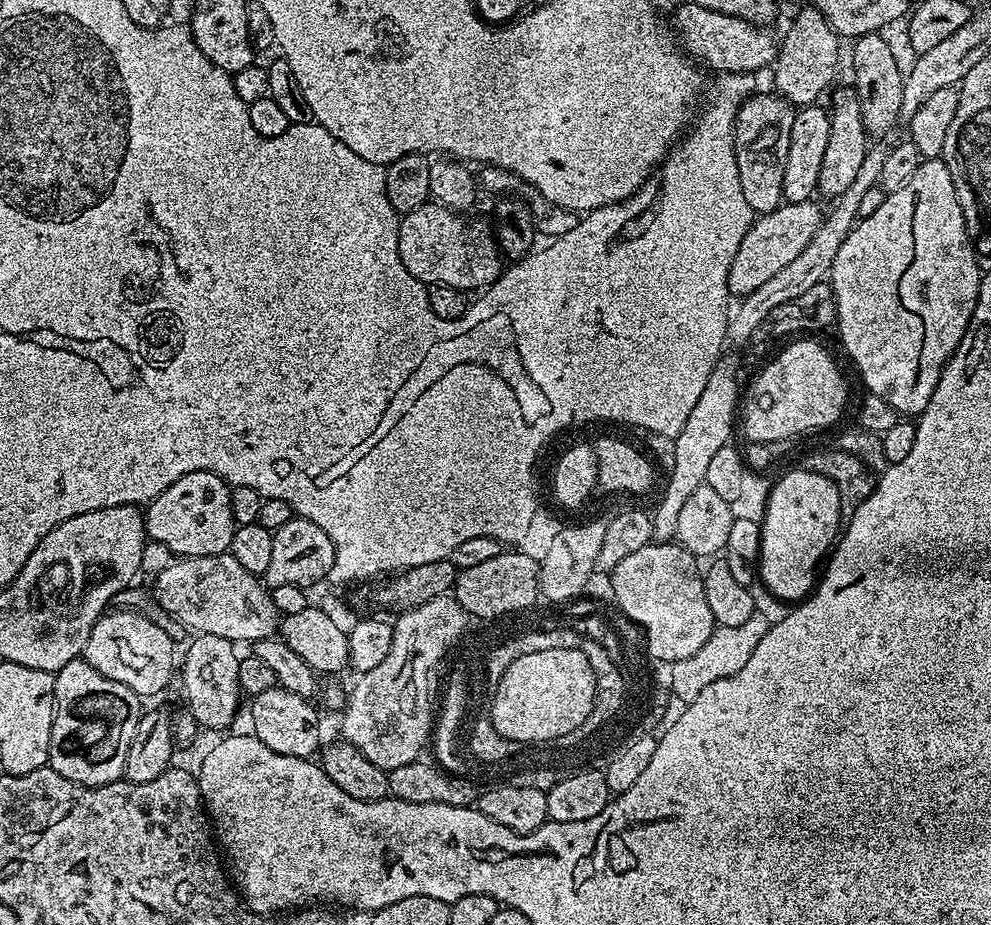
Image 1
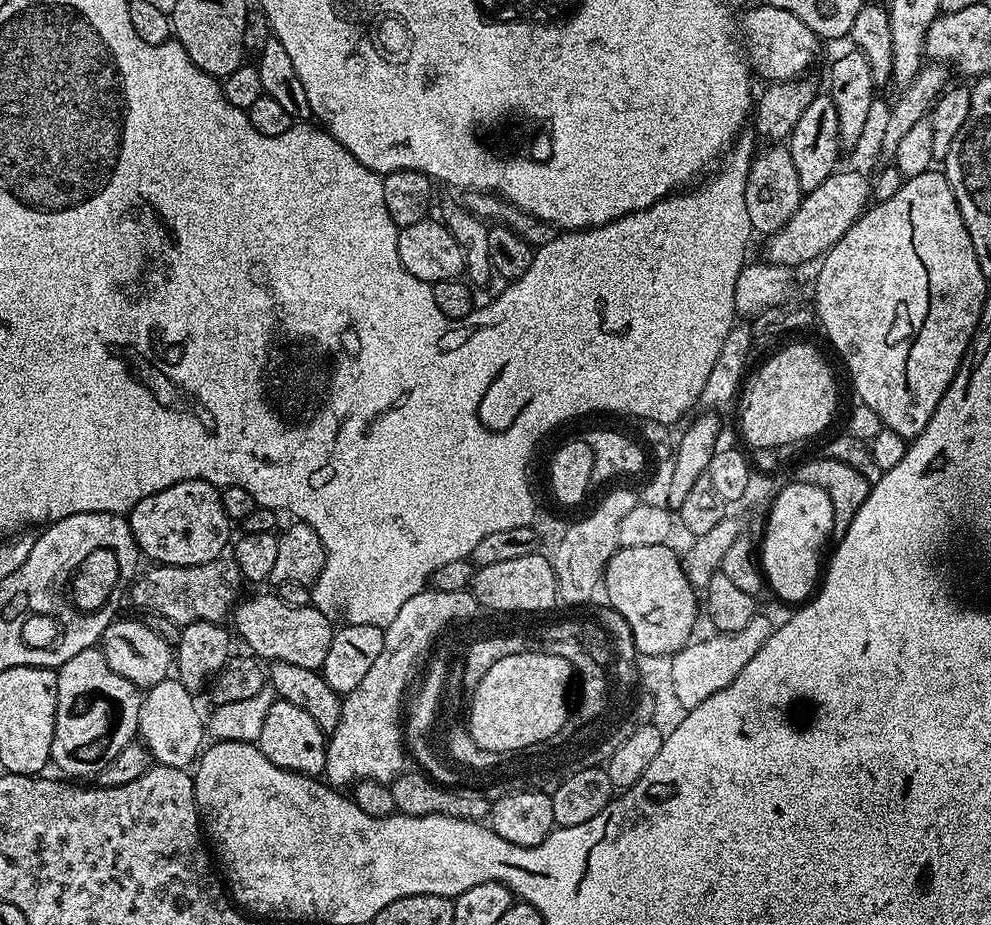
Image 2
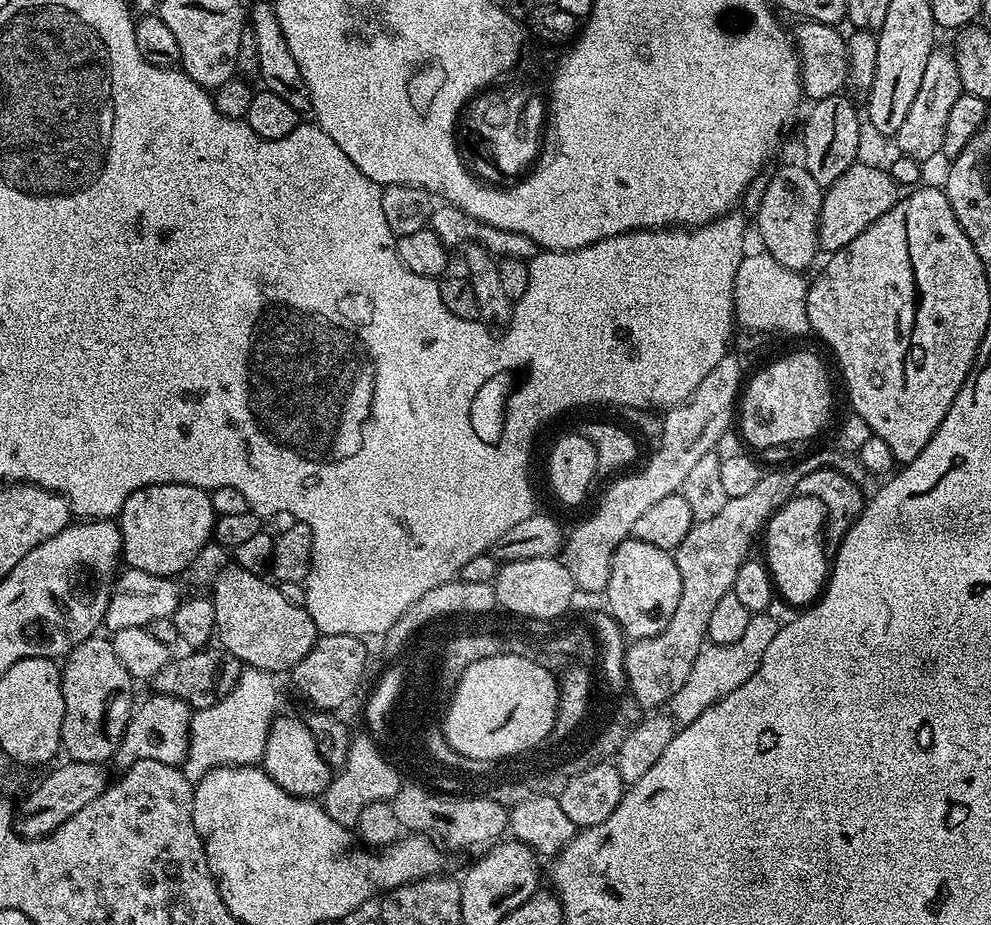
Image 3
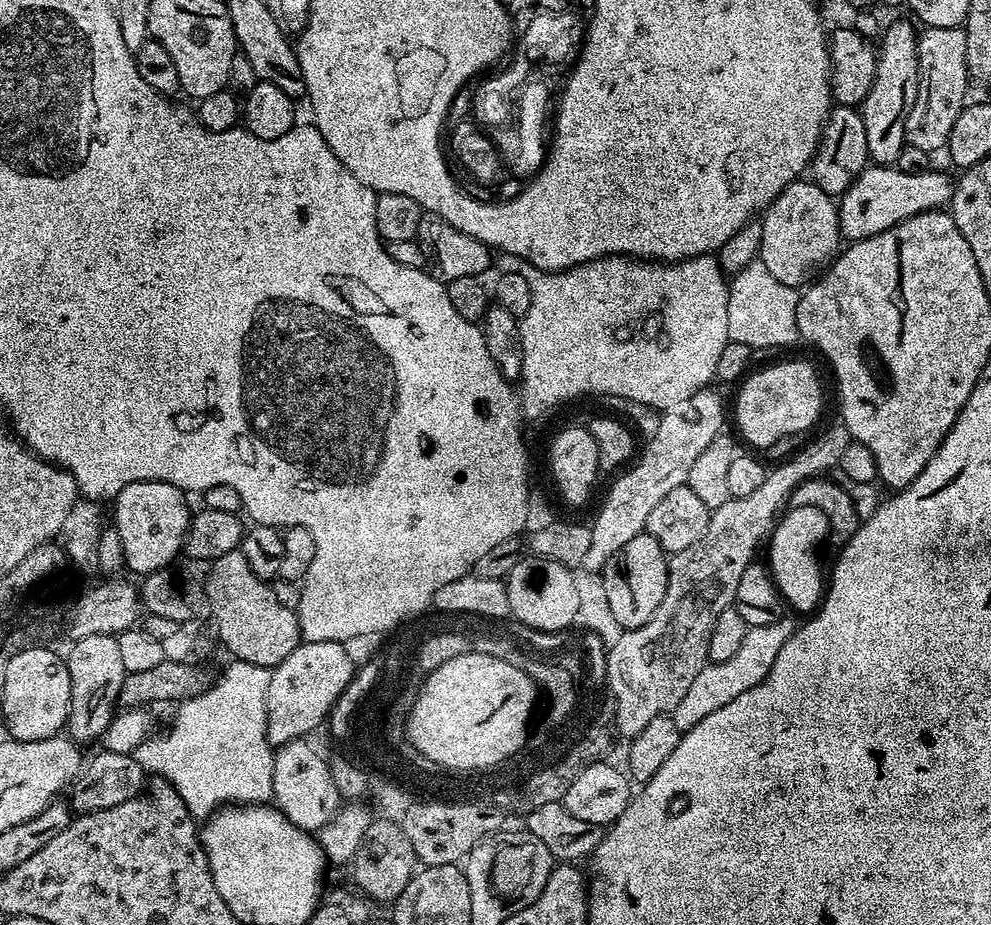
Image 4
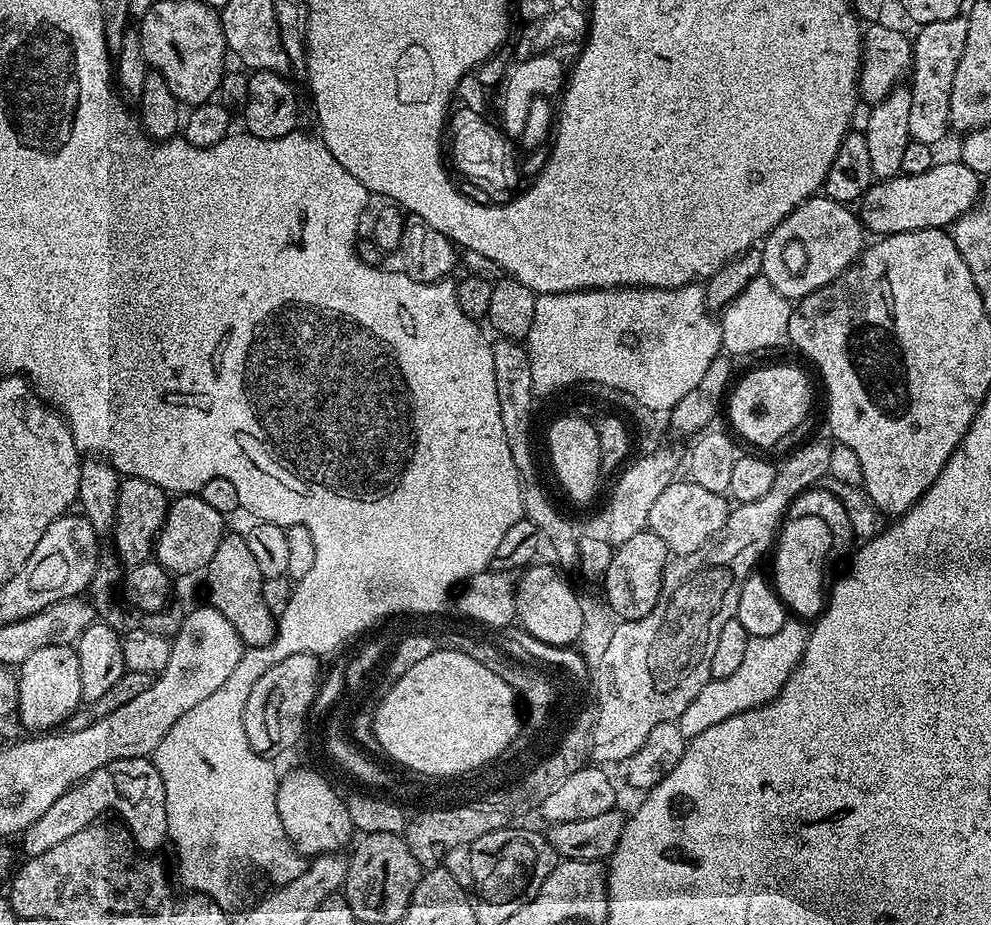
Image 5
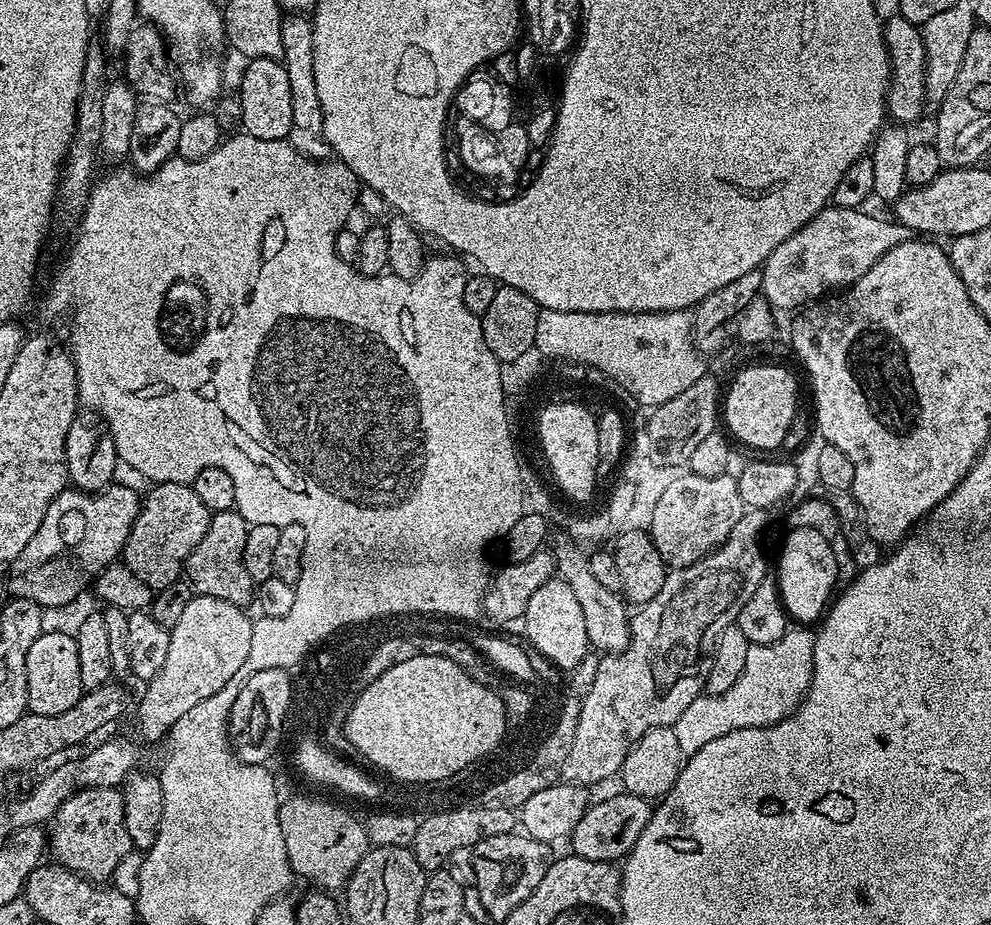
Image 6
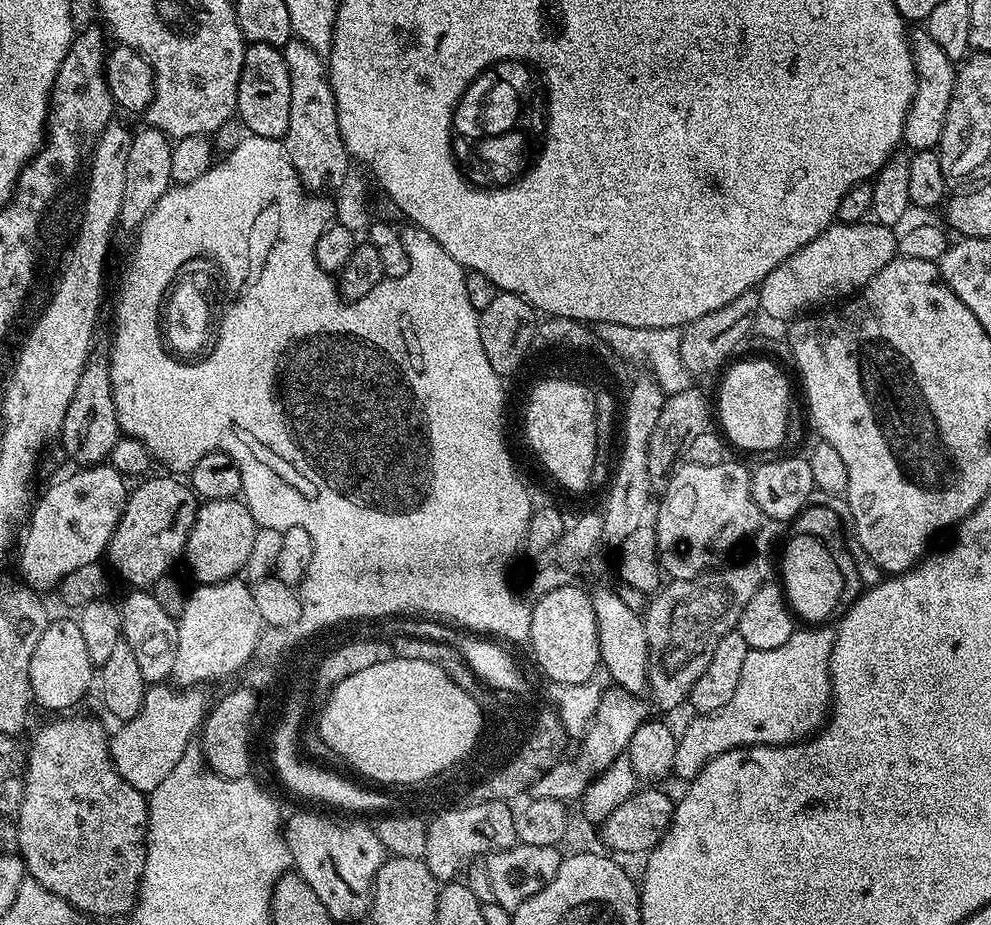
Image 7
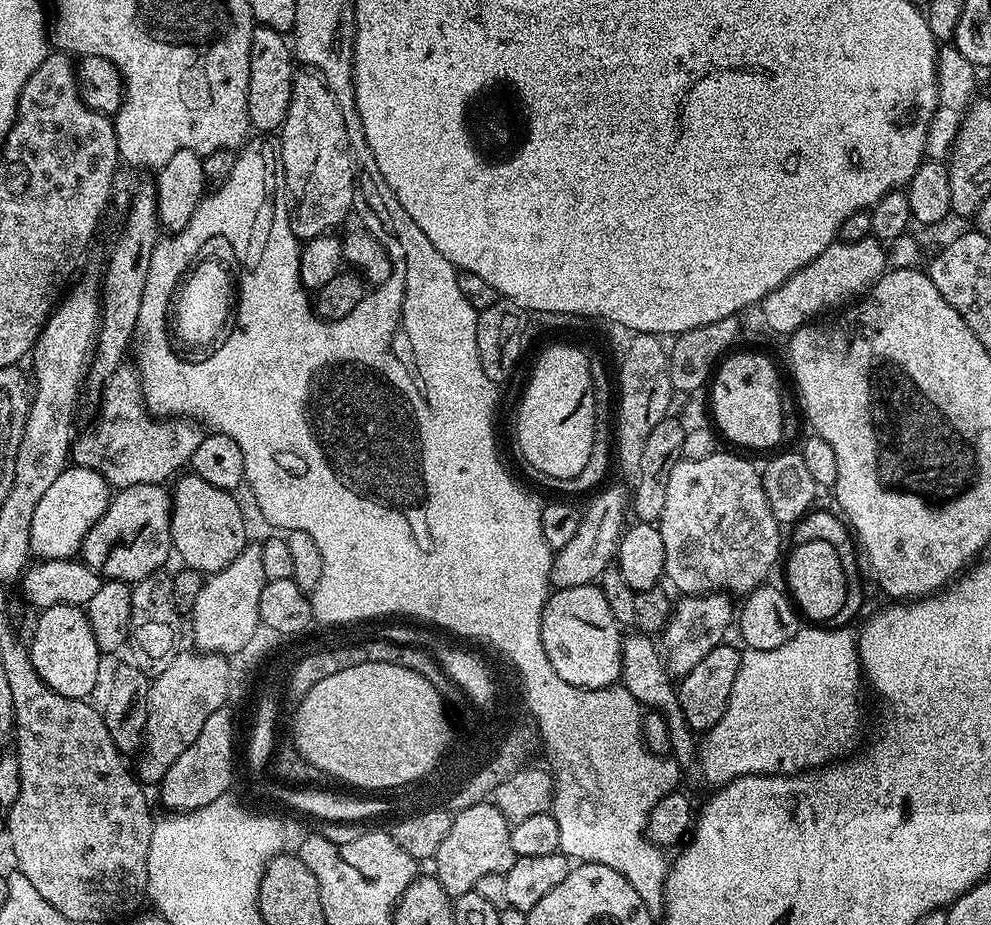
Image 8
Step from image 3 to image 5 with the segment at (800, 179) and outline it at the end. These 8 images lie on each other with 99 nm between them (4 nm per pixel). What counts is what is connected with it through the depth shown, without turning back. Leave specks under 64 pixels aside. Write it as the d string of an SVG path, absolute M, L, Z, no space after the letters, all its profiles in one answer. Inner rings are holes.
M817 194L811 196L802 206L798 206L762 241L763 276L770 285L778 290L785 299L791 302L809 296L814 290L826 286L834 278L838 278L853 262L860 257L866 247L866 229L860 222L859 215L849 205L834 202L828 196Z

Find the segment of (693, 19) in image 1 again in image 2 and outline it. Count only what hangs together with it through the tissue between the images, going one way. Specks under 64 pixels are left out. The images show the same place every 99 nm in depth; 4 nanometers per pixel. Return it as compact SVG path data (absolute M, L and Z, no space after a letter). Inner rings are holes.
M760 2L739 21L742 33L742 48L751 71L764 79L764 82L790 81L805 75L807 68L816 60L816 51L822 48L820 37L802 22L802 18L794 18L790 10L782 10L778 6L770 6Z

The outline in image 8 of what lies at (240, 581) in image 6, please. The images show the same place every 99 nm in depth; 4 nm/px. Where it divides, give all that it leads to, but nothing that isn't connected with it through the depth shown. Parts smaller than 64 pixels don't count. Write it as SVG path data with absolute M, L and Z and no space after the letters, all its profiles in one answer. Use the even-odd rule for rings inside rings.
M195 474L184 475L175 481L176 488L171 489L172 546L175 555L180 555L179 563L185 568L193 568L202 574L220 572L226 566L230 566L230 562L234 562L234 558L238 558L238 554L242 554L242 550L250 543L248 528L244 525L244 512L232 492L222 490L218 486L210 486L210 482L202 482L202 478Z

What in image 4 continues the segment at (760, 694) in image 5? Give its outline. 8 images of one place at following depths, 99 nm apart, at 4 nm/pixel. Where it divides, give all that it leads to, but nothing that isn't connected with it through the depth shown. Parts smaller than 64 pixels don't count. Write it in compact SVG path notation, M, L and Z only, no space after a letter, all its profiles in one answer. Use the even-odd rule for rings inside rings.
M782 618L778 622L770 622L770 626L754 626L748 629L746 638L742 638L742 646L738 646L736 653L726 658L726 662L707 663L704 669L690 682L690 690L686 690L678 706L670 713L674 726L683 734L689 732L706 714L718 710L718 706L726 706L726 702L734 702L738 694L746 694L750 686L758 686L766 678L770 666L774 666L778 650L792 637L794 624L788 618Z

